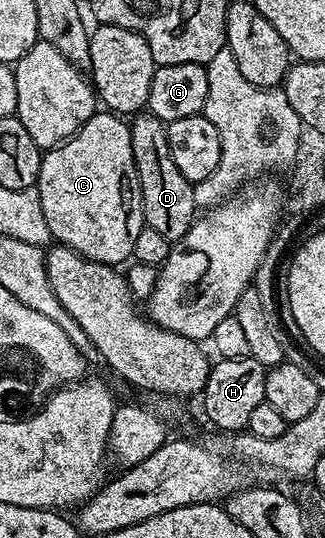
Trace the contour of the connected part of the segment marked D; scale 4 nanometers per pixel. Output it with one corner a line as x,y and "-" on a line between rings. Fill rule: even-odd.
141,112
132,119
129,131
131,132
131,152
133,153
135,168
141,185
141,203
145,213
145,224
155,228
155,232
160,232
169,243
175,244
185,237
185,233
193,225
195,221
193,210
198,209
198,204
193,198
194,183
187,181
183,176
183,172
179,172
179,168
175,168
175,160
171,160
171,148
167,145
165,127
166,123
159,121
154,114

